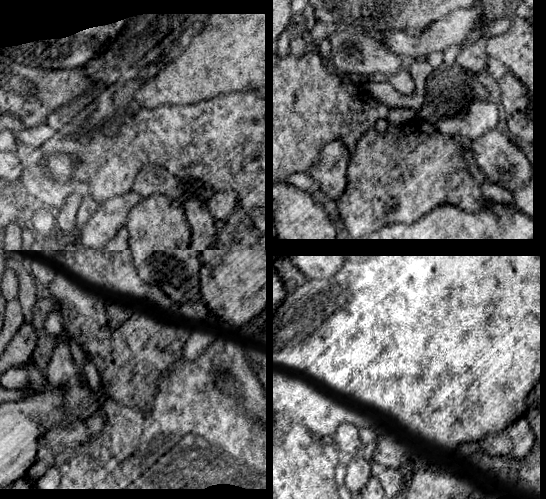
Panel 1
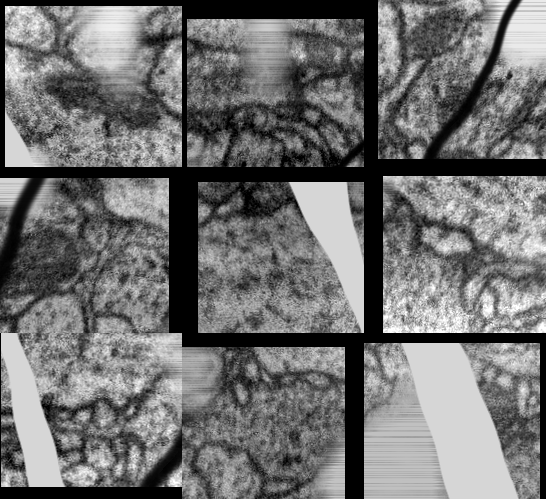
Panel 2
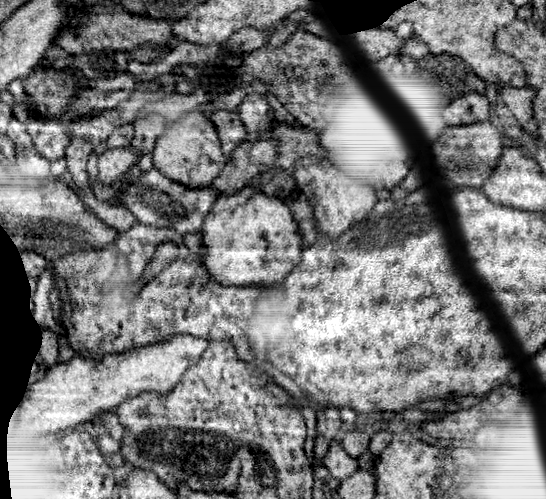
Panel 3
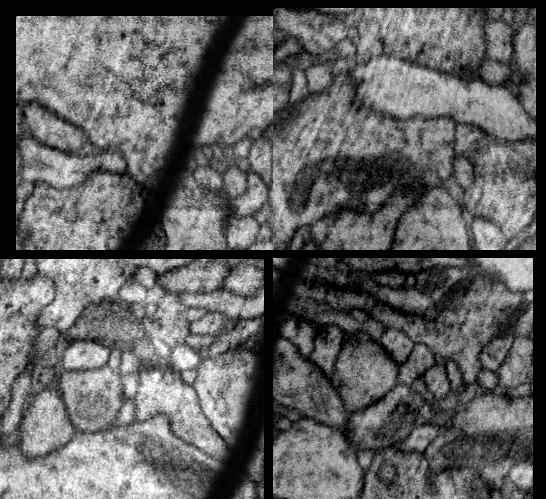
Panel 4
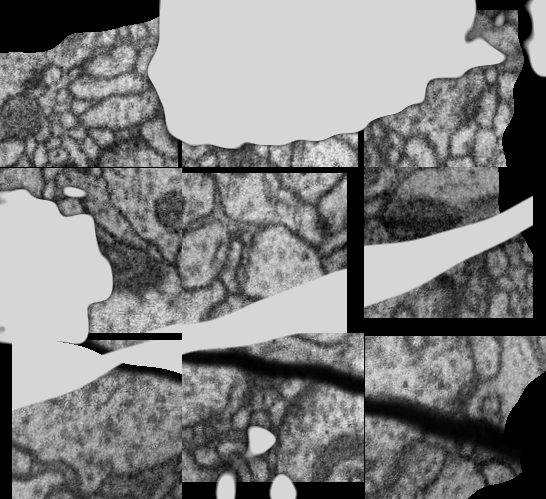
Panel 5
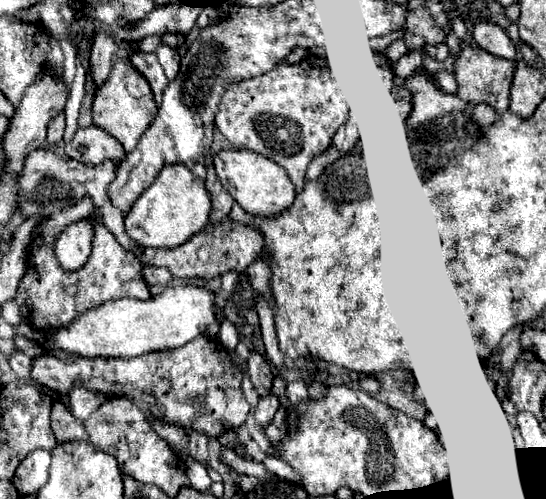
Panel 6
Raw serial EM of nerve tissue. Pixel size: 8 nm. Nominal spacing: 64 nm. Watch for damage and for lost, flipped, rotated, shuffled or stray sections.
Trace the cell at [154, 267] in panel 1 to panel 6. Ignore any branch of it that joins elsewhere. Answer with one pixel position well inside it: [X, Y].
[91, 147]

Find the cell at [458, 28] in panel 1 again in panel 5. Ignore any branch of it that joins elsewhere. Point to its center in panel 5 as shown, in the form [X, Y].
[122, 58]

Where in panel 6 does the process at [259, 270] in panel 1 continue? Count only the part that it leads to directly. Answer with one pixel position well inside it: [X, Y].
[179, 204]

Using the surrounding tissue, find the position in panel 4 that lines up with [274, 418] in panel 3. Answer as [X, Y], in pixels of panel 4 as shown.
[289, 144]

